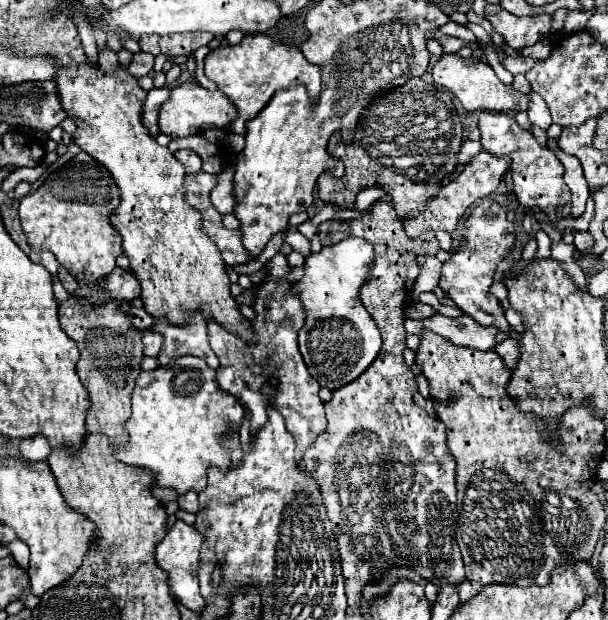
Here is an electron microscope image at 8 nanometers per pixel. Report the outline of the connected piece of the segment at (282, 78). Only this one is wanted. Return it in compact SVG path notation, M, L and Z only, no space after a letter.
M247 34L237 46L221 46L207 54L205 76L217 84L217 88L231 98L239 110L239 118L231 124L229 132L245 134L245 122L255 118L273 94L281 88L303 84L309 100L315 104L321 92L321 72L317 64L309 64L297 46L281 44L271 40L267 34Z

